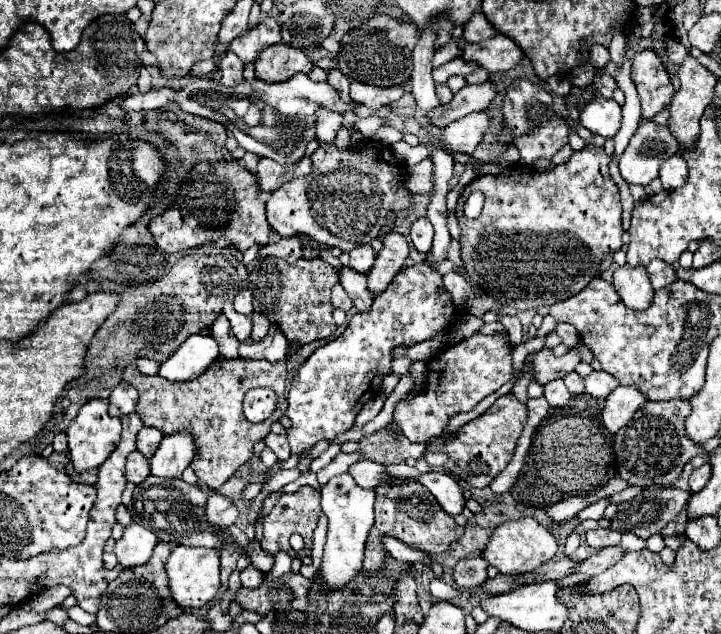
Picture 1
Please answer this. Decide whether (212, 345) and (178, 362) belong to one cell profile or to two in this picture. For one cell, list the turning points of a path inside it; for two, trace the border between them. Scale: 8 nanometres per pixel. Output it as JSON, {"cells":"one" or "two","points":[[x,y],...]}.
{"cells":"one","points":[[194,356]]}

